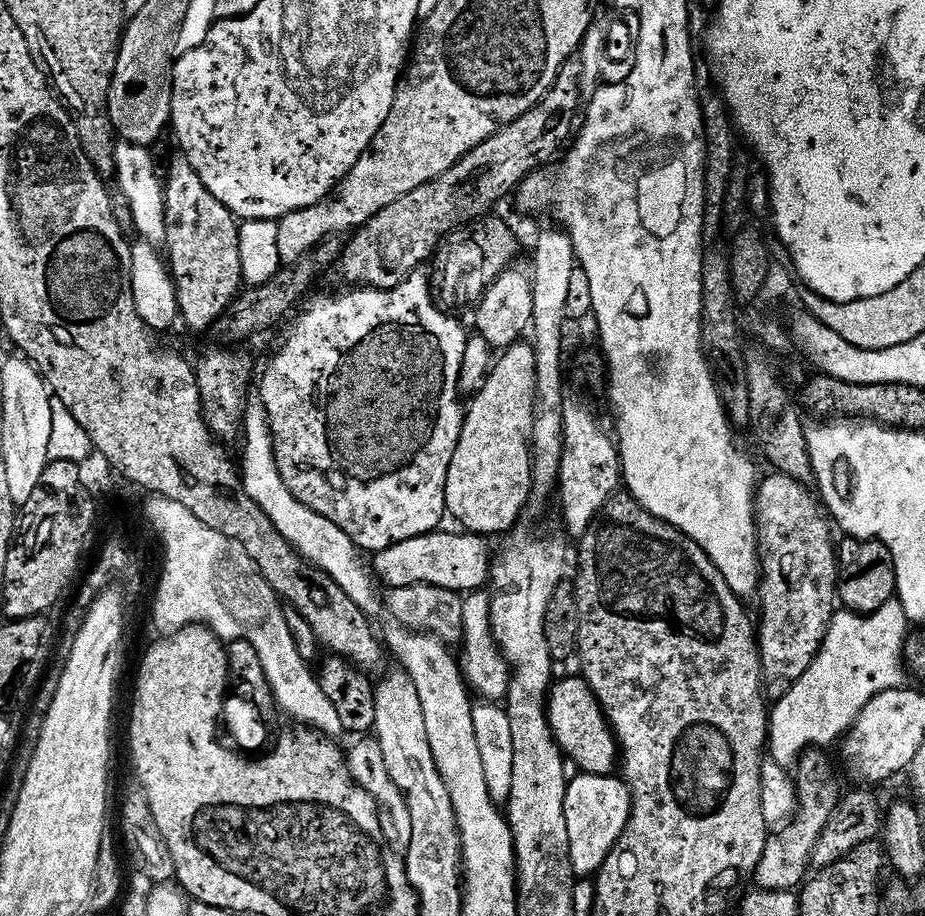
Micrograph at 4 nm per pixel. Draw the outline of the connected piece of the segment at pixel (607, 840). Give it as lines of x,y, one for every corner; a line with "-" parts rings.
576,774
576,777
567,781
564,789
564,813
566,814
566,834
568,835
568,863
572,866
573,877
591,877
600,871
618,838
626,830
628,818
632,815
632,797
630,788
623,779
615,775
594,776

